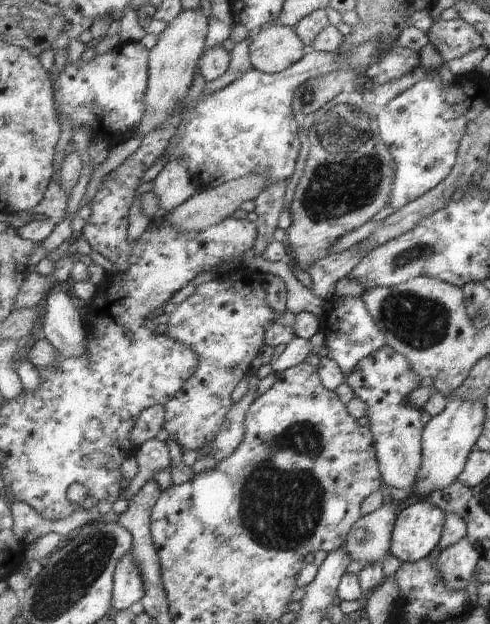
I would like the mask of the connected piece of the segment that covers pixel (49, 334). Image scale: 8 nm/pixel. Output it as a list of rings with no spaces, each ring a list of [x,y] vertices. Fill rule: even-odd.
[[[56,285],[45,295],[43,320],[45,337],[66,357],[85,356],[87,333],[78,309],[72,305],[67,285]]]

